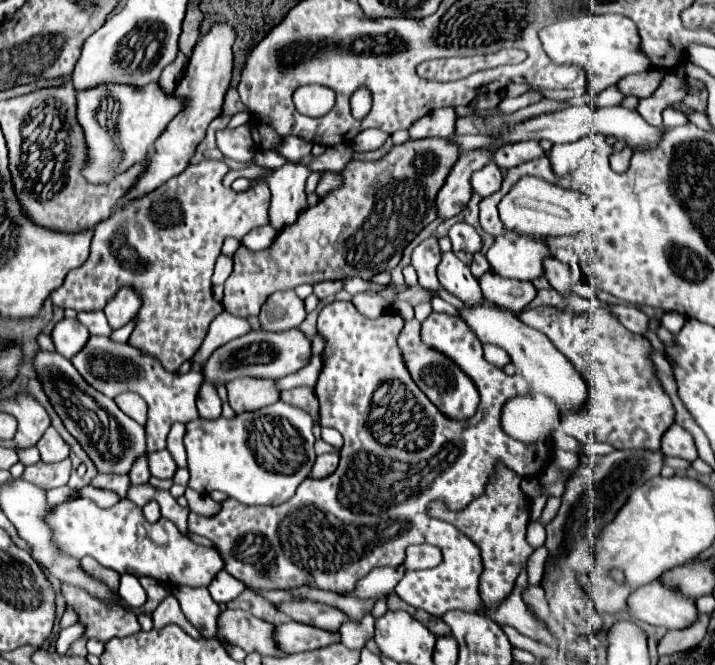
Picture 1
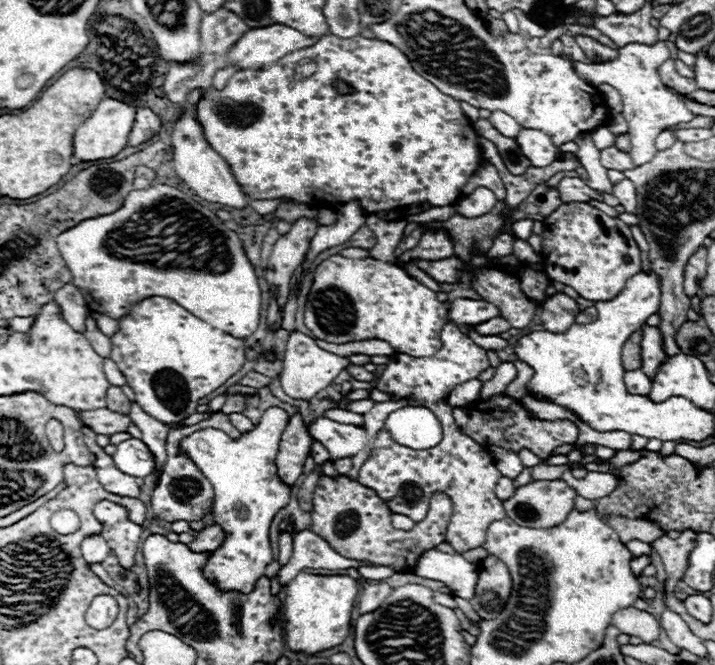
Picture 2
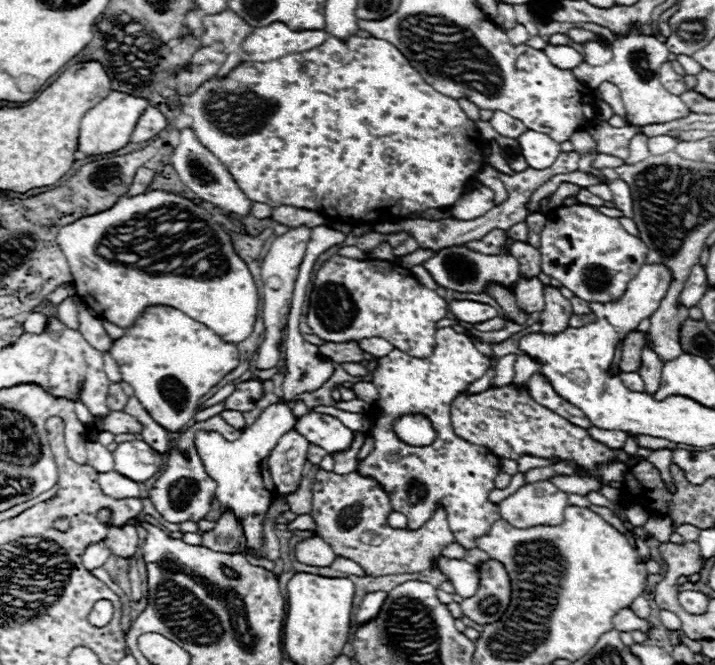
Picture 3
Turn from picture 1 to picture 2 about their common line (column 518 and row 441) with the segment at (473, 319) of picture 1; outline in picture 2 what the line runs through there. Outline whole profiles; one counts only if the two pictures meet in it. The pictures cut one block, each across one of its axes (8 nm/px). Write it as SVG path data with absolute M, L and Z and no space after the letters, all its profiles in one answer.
M328 418L316 420L308 428L308 432L314 440L320 440L328 448L332 462L340 458L352 458L360 450L370 446L370 436L366 428L354 424L340 424Z

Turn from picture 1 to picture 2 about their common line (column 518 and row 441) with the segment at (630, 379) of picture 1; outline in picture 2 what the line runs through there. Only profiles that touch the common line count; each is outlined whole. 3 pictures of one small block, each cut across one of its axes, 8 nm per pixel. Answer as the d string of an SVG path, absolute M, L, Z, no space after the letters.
M314 440L314 442L312 442L312 446L310 446L310 454L312 454L312 458L314 458L314 462L316 462L316 464L324 464L324 462L328 462L328 460L330 460L328 450L326 450L318 440Z

